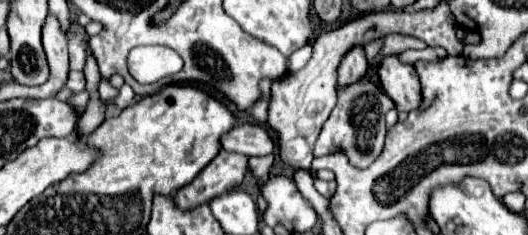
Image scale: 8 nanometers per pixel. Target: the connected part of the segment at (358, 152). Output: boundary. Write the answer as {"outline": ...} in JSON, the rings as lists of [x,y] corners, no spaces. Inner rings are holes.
{"outline":[[[366,76],[350,88],[338,90],[338,104],[314,144],[313,156],[320,157],[336,150],[344,150],[356,168],[370,166],[370,162],[374,162],[376,156],[382,152],[386,136],[384,116],[390,108],[394,108],[394,102],[384,94],[384,90],[372,76]]]}

